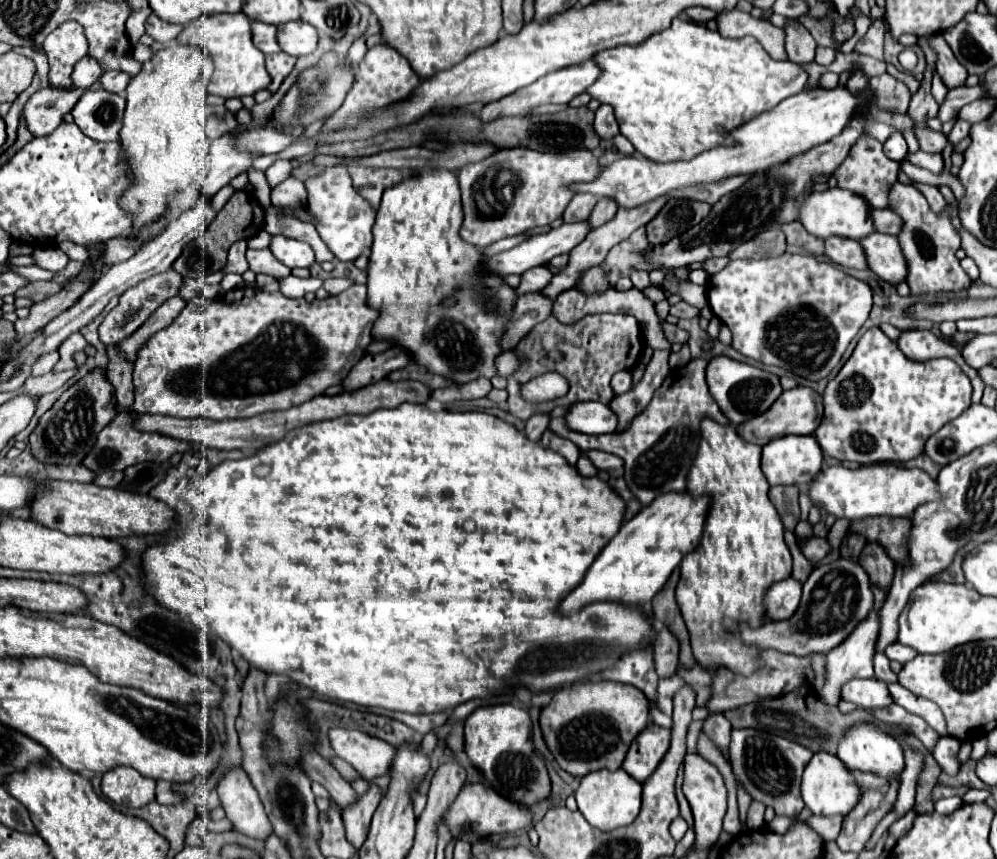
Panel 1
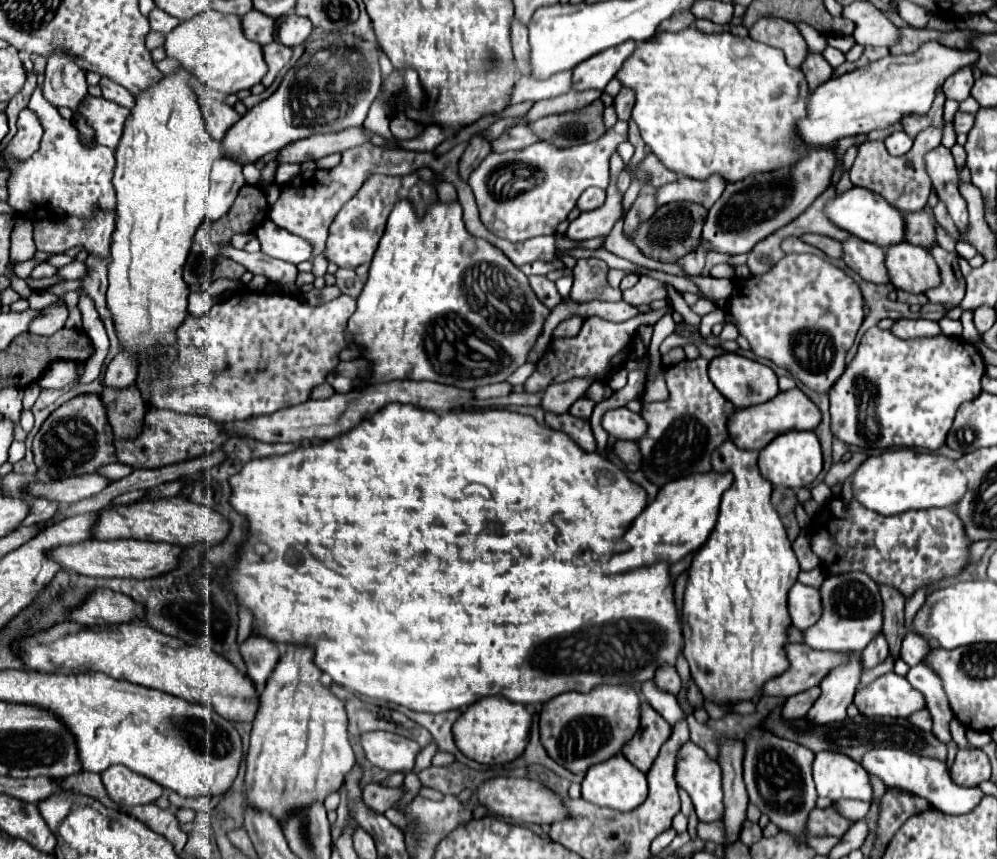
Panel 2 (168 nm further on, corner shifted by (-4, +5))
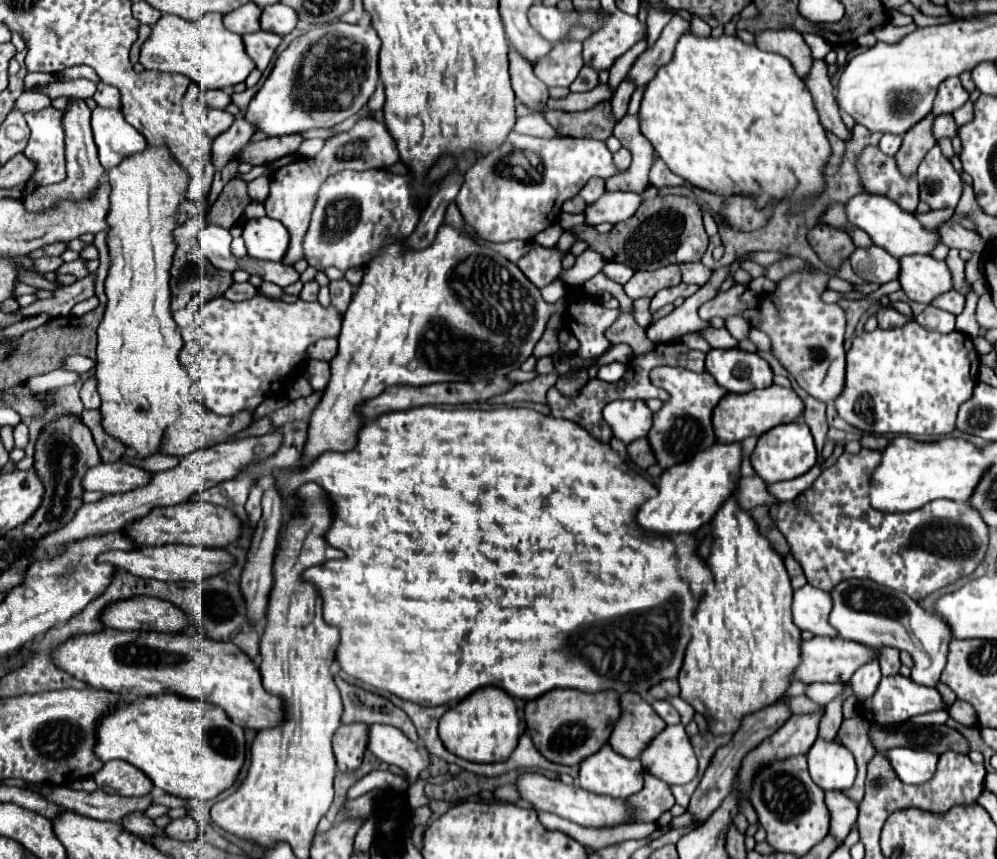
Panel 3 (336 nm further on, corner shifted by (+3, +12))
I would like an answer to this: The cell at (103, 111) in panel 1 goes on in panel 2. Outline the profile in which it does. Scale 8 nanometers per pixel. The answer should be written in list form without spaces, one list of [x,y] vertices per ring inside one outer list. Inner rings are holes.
[[[87,94],[87,98],[79,104],[77,114],[83,116],[85,122],[95,130],[95,140],[99,144],[115,148],[123,134],[123,124],[129,110],[125,106],[115,106],[115,102],[103,96]]]

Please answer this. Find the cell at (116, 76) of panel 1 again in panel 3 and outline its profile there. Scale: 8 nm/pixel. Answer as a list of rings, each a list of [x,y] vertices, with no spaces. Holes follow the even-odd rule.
[[[98,83],[98,91],[92,97],[96,101],[98,107],[106,107],[106,109],[120,109],[120,91],[112,85],[106,83]]]

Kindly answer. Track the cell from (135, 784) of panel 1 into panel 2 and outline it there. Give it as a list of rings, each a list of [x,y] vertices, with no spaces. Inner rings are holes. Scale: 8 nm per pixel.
[[[121,764],[107,768],[101,774],[101,780],[103,780],[111,800],[115,804],[127,806],[127,808],[133,808],[137,804],[155,802],[163,794],[163,786],[159,786],[157,782],[153,782]]]

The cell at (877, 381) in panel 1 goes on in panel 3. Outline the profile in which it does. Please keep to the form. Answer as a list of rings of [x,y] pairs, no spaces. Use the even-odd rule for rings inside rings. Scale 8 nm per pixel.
[[[912,321],[900,329],[862,333],[852,341],[846,353],[846,387],[836,399],[836,409],[850,425],[872,435],[948,435],[956,427],[960,403],[972,397],[972,389],[978,383],[978,367],[980,355],[972,339],[960,331],[942,335]]]

